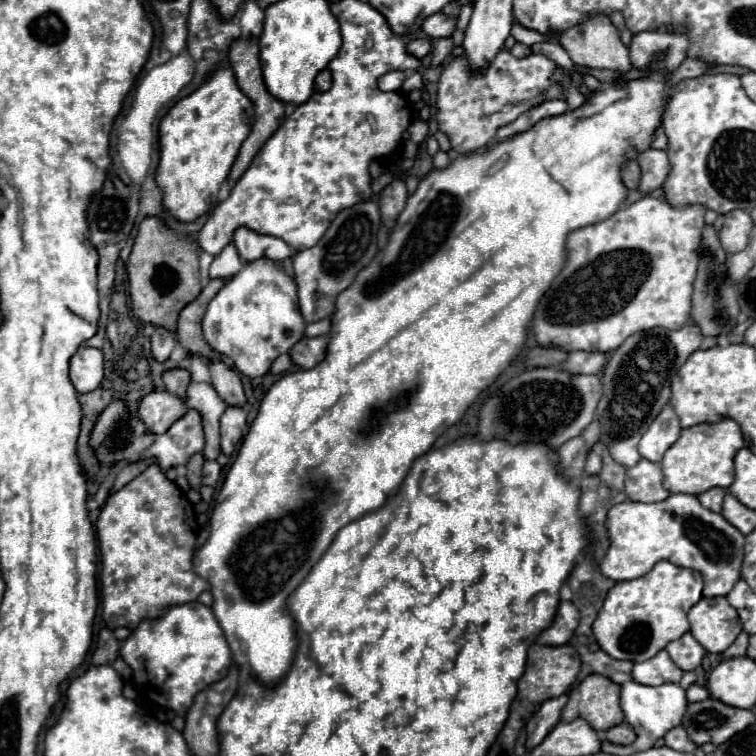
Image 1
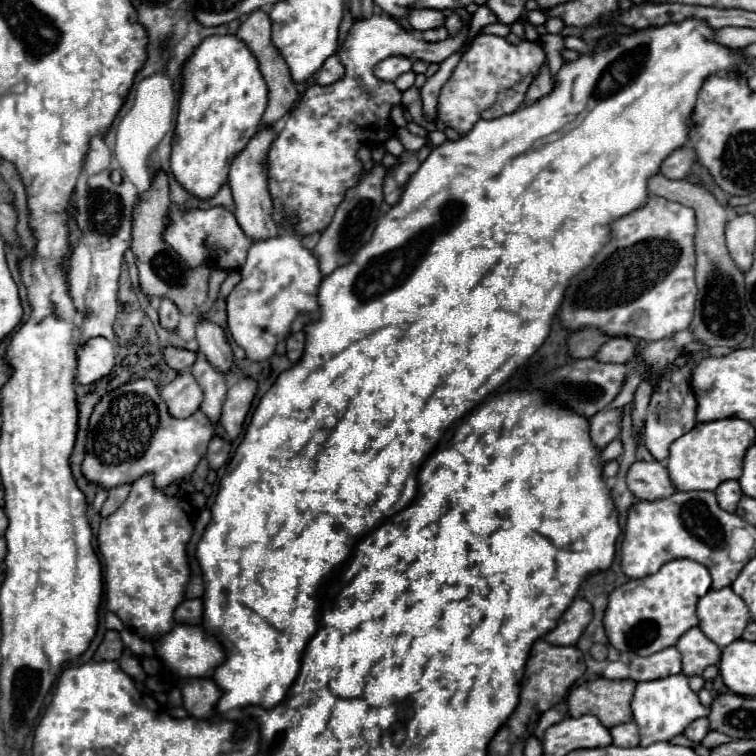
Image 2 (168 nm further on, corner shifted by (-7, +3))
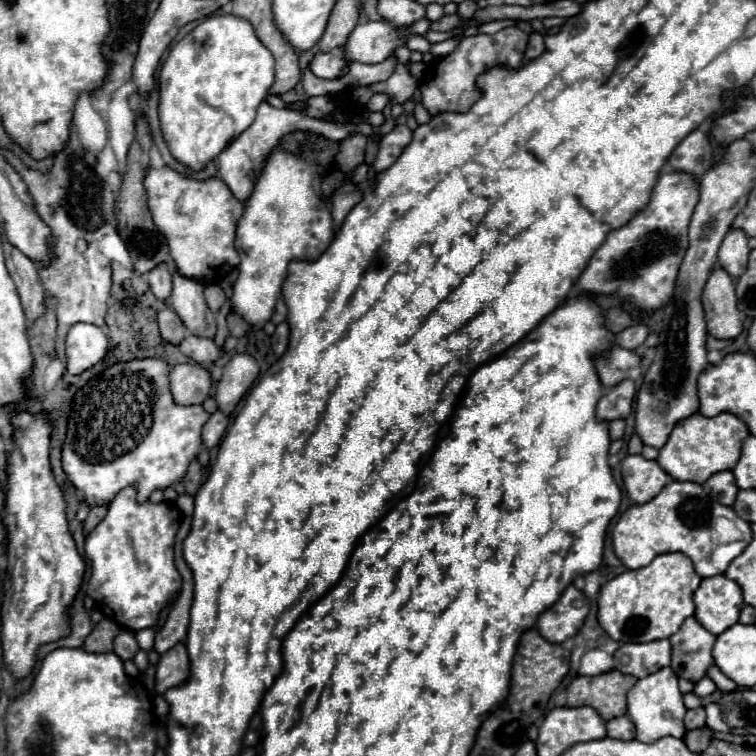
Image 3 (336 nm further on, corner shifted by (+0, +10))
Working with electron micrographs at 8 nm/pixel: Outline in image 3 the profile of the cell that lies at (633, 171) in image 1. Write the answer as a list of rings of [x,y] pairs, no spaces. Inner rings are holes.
[[[715,266],[711,270],[701,294],[701,304],[705,310],[707,332],[711,336],[729,340],[741,334],[743,316],[737,308],[735,280],[721,266]]]

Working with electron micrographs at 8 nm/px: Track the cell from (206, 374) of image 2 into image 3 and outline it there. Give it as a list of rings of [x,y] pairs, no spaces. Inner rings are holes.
[[[187,336],[181,344],[179,350],[191,358],[193,362],[197,362],[203,368],[209,368],[217,358],[219,358],[219,348],[215,346],[213,340],[209,338],[199,338],[199,336]]]

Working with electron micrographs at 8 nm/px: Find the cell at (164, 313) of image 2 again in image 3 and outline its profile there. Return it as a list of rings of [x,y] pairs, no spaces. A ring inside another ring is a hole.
[[[161,264],[149,272],[149,286],[151,286],[151,292],[159,300],[167,302],[167,298],[171,296],[171,272],[167,270],[165,264]]]

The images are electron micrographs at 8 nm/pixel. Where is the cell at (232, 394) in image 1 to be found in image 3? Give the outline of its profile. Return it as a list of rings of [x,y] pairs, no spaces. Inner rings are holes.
[[[175,274],[169,302],[183,324],[189,328],[189,332],[195,332],[195,336],[211,336],[211,340],[215,338],[217,320],[203,298],[201,284],[191,278],[183,278],[181,274]]]

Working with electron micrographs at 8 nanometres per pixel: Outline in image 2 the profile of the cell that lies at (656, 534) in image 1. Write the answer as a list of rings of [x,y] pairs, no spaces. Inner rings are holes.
[[[676,491],[660,501],[638,501],[628,511],[622,537],[622,571],[632,579],[640,579],[656,573],[668,561],[686,557],[708,567],[712,589],[728,587],[744,567],[744,563],[734,563],[728,557],[728,539],[736,527],[748,527],[748,523],[736,513],[722,511],[710,491]]]

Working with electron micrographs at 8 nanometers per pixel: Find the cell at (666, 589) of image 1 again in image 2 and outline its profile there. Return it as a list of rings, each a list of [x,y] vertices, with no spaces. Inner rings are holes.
[[[674,559],[670,563],[664,563],[658,573],[648,575],[644,579],[630,579],[628,583],[616,587],[612,595],[608,595],[608,609],[604,615],[604,629],[608,635],[608,641],[612,647],[616,647],[622,653],[636,653],[636,655],[652,655],[656,651],[662,651],[670,645],[676,645],[676,641],[690,629],[698,625],[696,617],[696,603],[706,591],[710,589],[710,573],[704,565],[692,561],[692,559]]]

